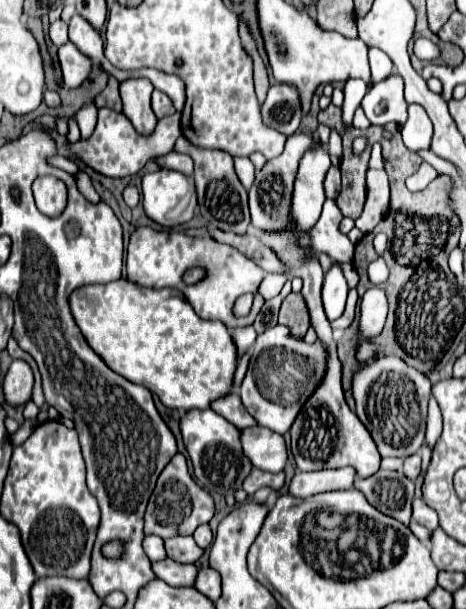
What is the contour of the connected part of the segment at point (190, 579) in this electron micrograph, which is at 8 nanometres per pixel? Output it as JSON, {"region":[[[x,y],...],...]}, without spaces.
{"region":[[[169,558],[161,562],[151,562],[151,566],[153,574],[169,586],[193,586],[197,576],[197,568],[193,564],[179,564]]]}

